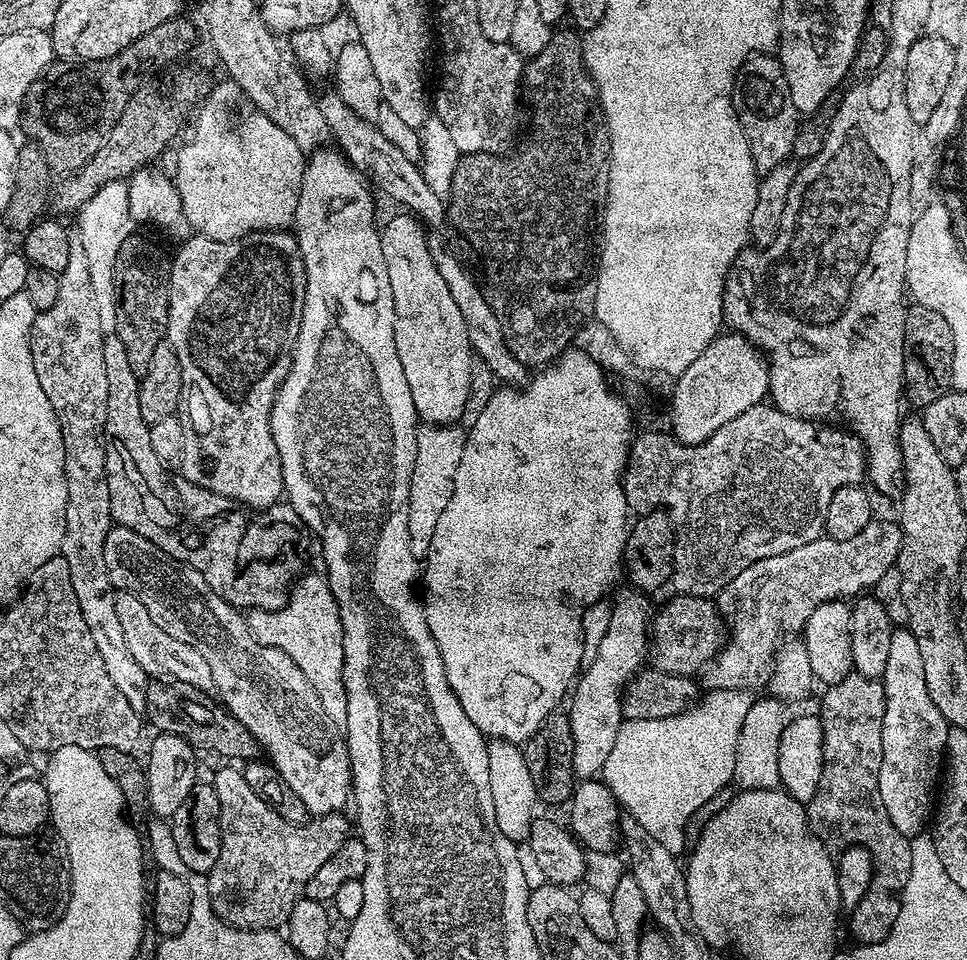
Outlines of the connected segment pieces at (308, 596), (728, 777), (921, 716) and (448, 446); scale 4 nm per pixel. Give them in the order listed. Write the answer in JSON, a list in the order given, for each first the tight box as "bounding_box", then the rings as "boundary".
[{"bounding_box":[247,572,346,725],"boundary":[[[312,572],[301,575],[291,585],[288,600],[281,608],[273,612],[252,610],[247,613],[248,625],[252,633],[266,646],[274,646],[290,658],[294,658],[294,666],[306,674],[310,686],[322,698],[322,706],[330,720],[343,725],[346,722],[346,686],[344,685],[344,635],[342,634],[342,618],[338,610],[338,602],[328,584],[327,575]]]},{"bounding_box":[602,688,753,854],"boundary":[[[735,688],[705,691],[688,709],[670,718],[624,720],[618,738],[614,738],[614,750],[610,750],[602,773],[604,783],[616,795],[621,809],[674,854],[680,854],[684,848],[684,831],[692,815],[706,807],[728,783],[733,783],[738,734],[742,734],[742,722],[746,722],[753,701],[753,697],[746,693]]]},{"bounding_box":[878,626,950,838],"boundary":[[[900,626],[893,631],[882,679],[886,714],[882,722],[882,766],[878,773],[878,790],[882,794],[882,806],[886,806],[886,814],[894,826],[903,836],[911,838],[921,835],[927,824],[929,827],[942,780],[950,725],[946,718],[942,718],[942,710],[934,706],[934,698],[930,698],[926,670],[922,670],[922,653],[907,627]]]},{"bounding_box":[408,424,465,554],"boundary":[[[424,424],[416,433],[416,457],[414,470],[410,478],[410,502],[408,503],[408,521],[412,547],[417,553],[426,554],[434,538],[434,529],[438,527],[438,518],[446,511],[446,506],[454,494],[454,477],[462,462],[465,429],[446,424]]]}]

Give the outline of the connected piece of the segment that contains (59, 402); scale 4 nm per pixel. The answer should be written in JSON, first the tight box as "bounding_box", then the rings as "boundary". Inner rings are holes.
{"bounding_box":[28,246,150,713],"boundary":[[[73,246],[70,250],[70,262],[66,262],[66,270],[58,273],[60,285],[58,298],[54,298],[54,306],[35,313],[32,322],[32,334],[28,337],[30,350],[34,358],[34,374],[38,374],[38,382],[42,382],[42,390],[46,390],[46,398],[50,398],[50,406],[54,406],[54,414],[60,423],[64,439],[64,473],[66,474],[66,530],[64,531],[64,547],[62,555],[70,566],[73,576],[74,592],[82,615],[96,636],[102,659],[109,671],[110,679],[118,690],[130,702],[130,706],[139,713],[146,706],[146,690],[150,677],[138,662],[134,662],[134,654],[130,654],[126,646],[126,638],[122,638],[122,625],[118,622],[118,614],[114,610],[116,592],[112,588],[113,573],[106,566],[104,545],[108,543],[108,533],[114,527],[110,510],[110,486],[106,482],[106,398],[110,398],[106,383],[106,365],[102,359],[102,346],[106,330],[102,326],[102,317],[98,314],[98,302],[94,298],[94,285],[90,282],[90,265],[86,262],[86,250]]]}

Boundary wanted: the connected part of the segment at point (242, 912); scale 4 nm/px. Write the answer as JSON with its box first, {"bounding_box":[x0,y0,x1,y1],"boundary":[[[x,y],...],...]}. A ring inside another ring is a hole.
{"bounding_box":[207,766,349,930],"boundary":[[[228,766],[232,768],[224,768],[214,777],[216,785],[216,793],[218,794],[218,806],[220,807],[220,833],[222,834],[222,850],[218,854],[218,862],[214,862],[211,872],[207,873],[208,877],[208,893],[212,899],[214,910],[218,914],[218,918],[232,928],[267,928],[269,930],[279,929],[281,926],[287,925],[290,918],[290,910],[294,910],[294,902],[298,902],[304,896],[304,887],[306,882],[310,882],[310,878],[314,878],[315,872],[320,869],[326,858],[330,858],[330,854],[334,854],[334,850],[338,850],[338,846],[342,846],[344,840],[349,839],[347,815],[337,814],[334,816],[322,816],[312,818],[307,824],[294,825],[288,821],[284,821],[277,814],[275,809],[263,800],[258,794],[250,788],[246,782],[243,771],[236,766]]]}

